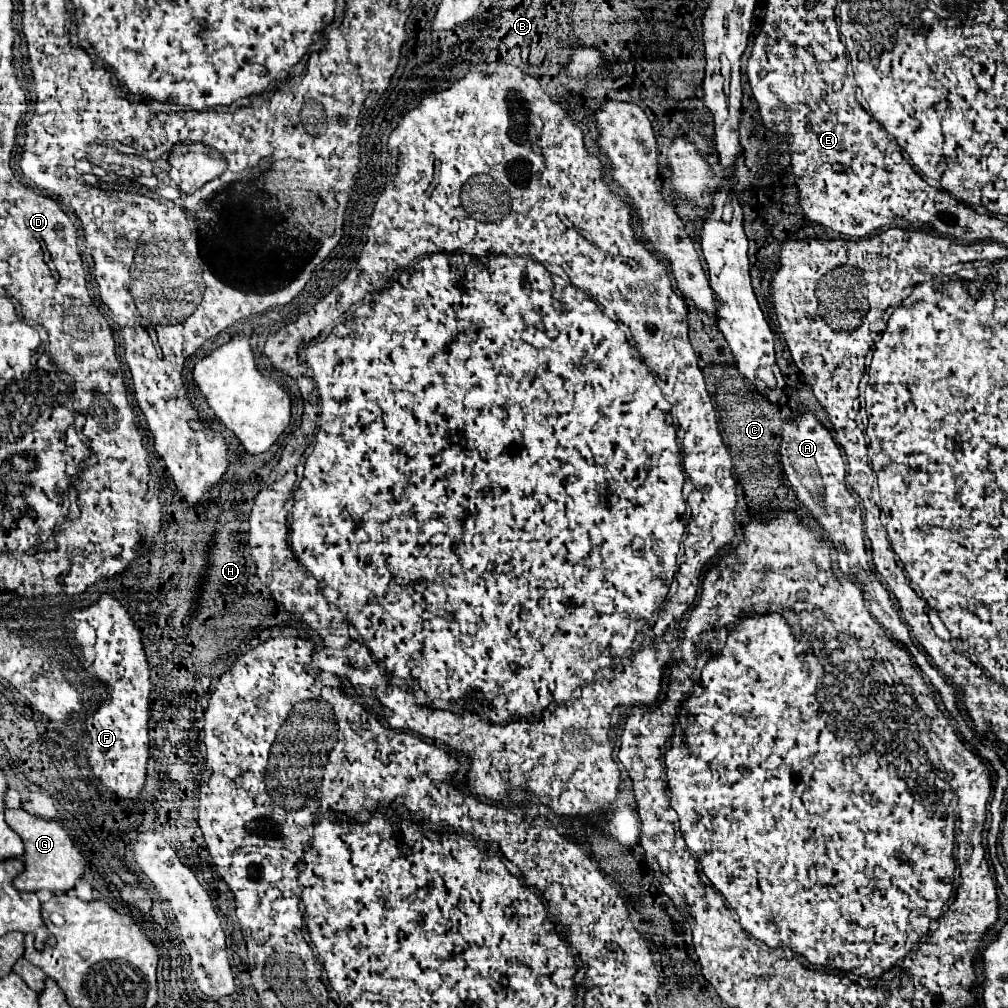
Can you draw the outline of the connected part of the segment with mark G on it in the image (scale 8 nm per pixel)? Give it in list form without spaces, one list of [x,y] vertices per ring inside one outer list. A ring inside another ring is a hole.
[[[6,808],[4,814],[6,814],[6,824],[24,842],[24,872],[20,872],[12,880],[14,888],[26,890],[26,892],[36,892],[40,888],[46,888],[56,894],[70,890],[84,872],[84,858],[78,852],[78,848],[72,844],[68,832],[54,820],[44,820],[44,818],[32,816],[22,808],[18,808],[18,810]]]

